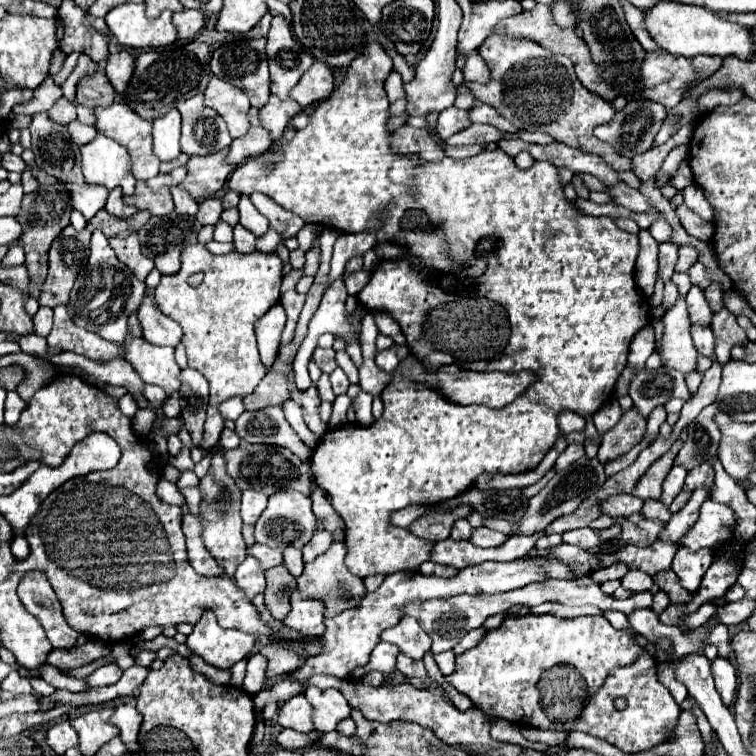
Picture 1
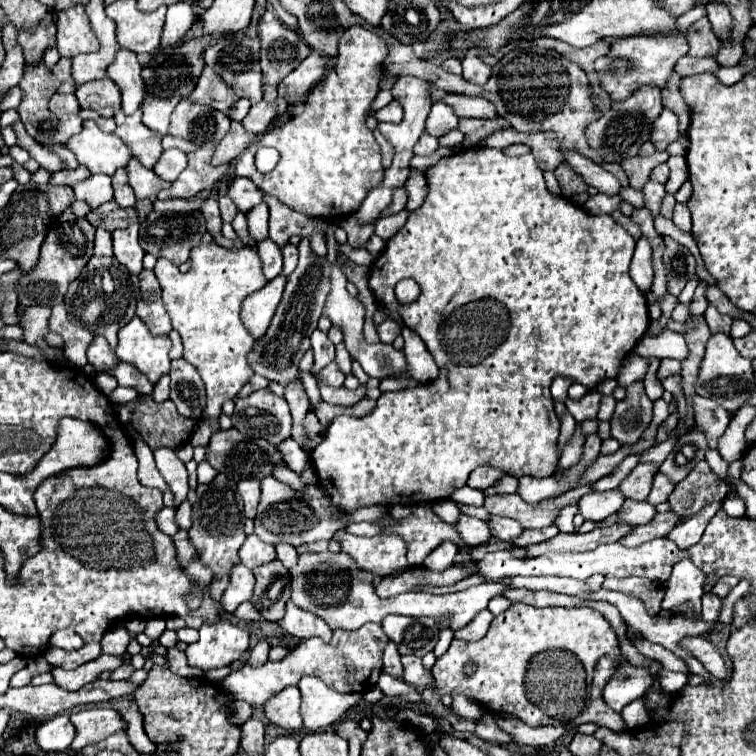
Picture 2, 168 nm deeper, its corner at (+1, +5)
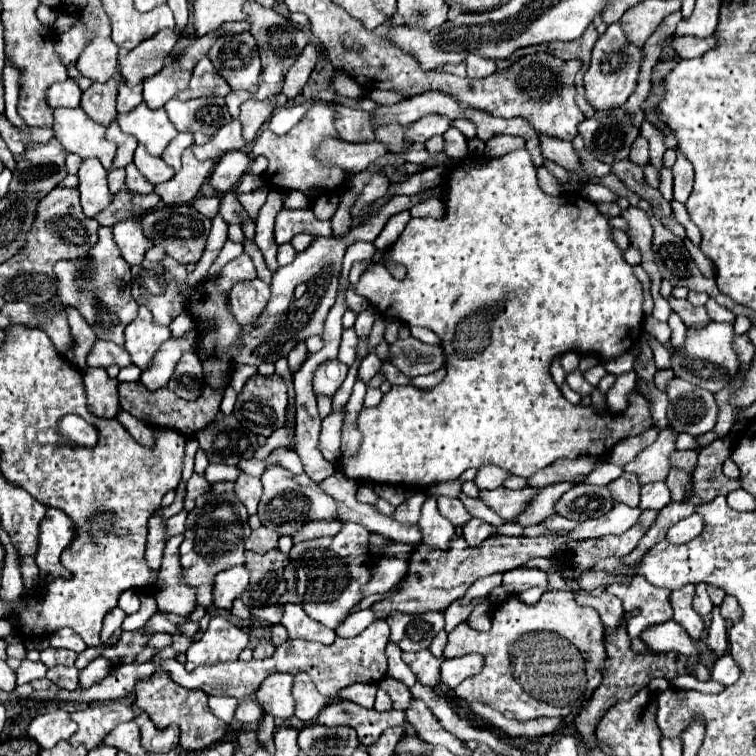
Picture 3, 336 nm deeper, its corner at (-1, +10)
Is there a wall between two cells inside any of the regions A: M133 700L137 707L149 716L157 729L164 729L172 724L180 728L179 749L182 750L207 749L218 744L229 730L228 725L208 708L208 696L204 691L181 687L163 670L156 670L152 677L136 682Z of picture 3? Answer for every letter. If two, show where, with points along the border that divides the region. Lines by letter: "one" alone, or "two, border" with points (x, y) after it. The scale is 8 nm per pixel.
A: one

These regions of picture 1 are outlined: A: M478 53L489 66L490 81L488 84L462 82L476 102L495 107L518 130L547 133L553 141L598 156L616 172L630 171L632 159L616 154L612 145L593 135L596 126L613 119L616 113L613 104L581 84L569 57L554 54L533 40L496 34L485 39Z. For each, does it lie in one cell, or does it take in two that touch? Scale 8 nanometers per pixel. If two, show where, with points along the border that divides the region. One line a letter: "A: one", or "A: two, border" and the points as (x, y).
A: one

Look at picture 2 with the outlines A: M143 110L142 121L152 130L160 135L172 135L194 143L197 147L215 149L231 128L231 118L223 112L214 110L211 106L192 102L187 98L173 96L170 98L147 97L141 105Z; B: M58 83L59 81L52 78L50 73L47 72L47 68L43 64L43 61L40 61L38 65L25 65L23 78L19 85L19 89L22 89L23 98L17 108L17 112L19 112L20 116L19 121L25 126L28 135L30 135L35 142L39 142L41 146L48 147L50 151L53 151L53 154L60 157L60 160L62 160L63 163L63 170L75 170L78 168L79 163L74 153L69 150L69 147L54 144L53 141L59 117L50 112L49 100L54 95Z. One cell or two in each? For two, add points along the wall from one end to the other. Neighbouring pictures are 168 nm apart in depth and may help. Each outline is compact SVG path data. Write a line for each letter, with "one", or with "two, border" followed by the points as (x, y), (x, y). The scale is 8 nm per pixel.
A: two, border (181, 98), (171, 112), (168, 128), (169, 134)
B: one

